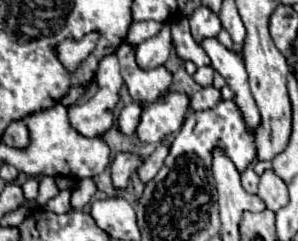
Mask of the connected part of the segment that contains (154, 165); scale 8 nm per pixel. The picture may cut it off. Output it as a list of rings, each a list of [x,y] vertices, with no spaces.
[[[160,145],[160,147],[144,161],[144,165],[138,169],[138,177],[140,177],[142,183],[148,183],[148,181],[160,171],[160,167],[164,165],[166,155],[168,155],[168,147],[166,147],[166,145]]]

